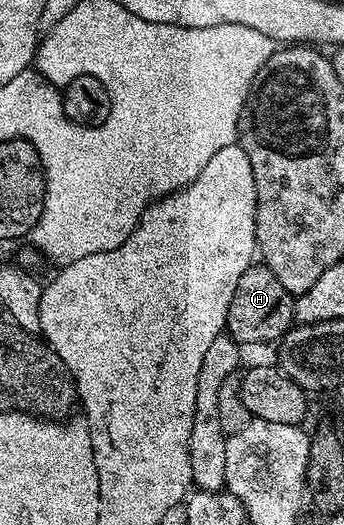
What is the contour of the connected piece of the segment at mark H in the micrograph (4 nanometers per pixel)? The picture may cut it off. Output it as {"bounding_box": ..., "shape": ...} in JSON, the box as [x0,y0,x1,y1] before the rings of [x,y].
{"bounding_box":[225,265,295,345],"shape":[[[251,265],[242,274],[240,281],[236,281],[236,293],[232,293],[232,301],[228,305],[225,330],[239,345],[273,344],[295,326],[294,300],[295,296],[290,295],[284,285],[280,285],[272,269],[264,265]]]}

